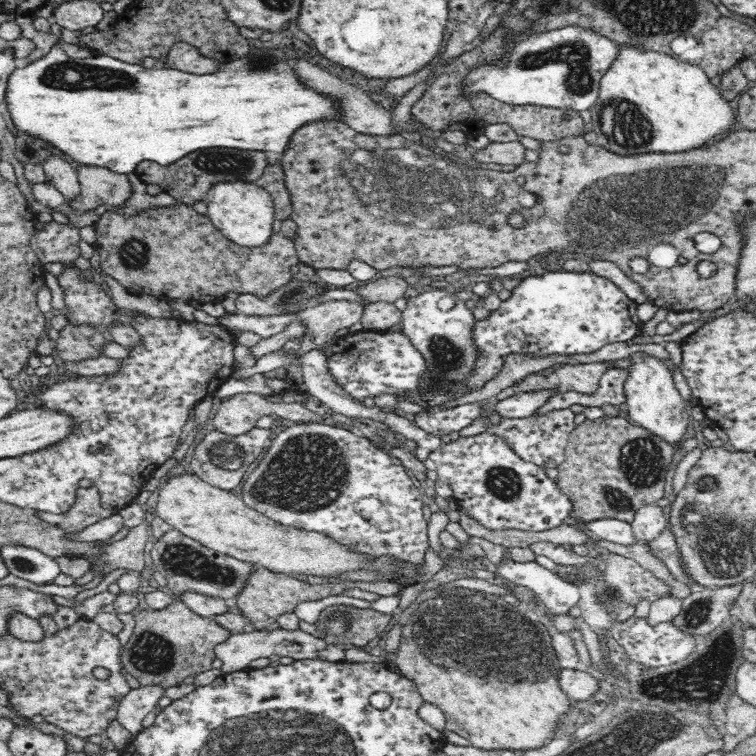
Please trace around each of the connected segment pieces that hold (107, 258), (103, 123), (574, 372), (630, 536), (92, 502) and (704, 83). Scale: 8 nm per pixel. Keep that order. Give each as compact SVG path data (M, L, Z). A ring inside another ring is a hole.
M178 200L171 206L152 206L134 215L118 214L108 207L92 226L101 268L132 294L181 298L191 303L216 301L228 292L265 295L277 286L288 284L292 278L290 268L300 261L292 239L280 231L272 232L264 244L253 247L239 245L226 238L207 214L200 214L192 206Z
M53 24L51 34L56 37L56 41L52 44L52 48L50 48L46 56L30 65L19 65L17 70L9 77L9 84L6 90L6 105L9 108L14 124L19 130L48 141L55 148L64 152L64 154L70 154L78 164L96 165L106 167L114 172L128 174L128 172L133 172L134 167L141 160L149 160L150 162L157 162L162 166L166 166L176 162L182 156L188 156L190 152L203 150L204 148L236 148L236 150L246 150L248 148L248 151L274 152L284 155L290 142L293 140L294 134L296 134L296 130L300 130L302 126L312 124L312 122L322 122L322 120L335 120L336 122L346 123L346 119L340 113L340 104L334 97L324 96L324 94L316 92L314 88L310 88L310 86L300 82L300 78L296 74L296 68L294 68L296 61L294 61L294 58L287 58L286 52L284 52L285 45L277 48L256 46L256 48L250 49L245 55L242 55L242 58L234 55L231 56L230 60L220 61L218 68L214 72L210 72L210 74L189 74L165 66L148 70L148 68L143 68L141 64L128 64L108 55L91 54L87 58L70 58L62 50L64 41L61 39L61 30L62 27Z
M602 362L580 363L578 365L564 365L555 373L558 375L560 390L590 396L598 390L600 377L607 370Z
M612 518L586 521L582 527L588 534L599 540L620 544L636 544L634 532L629 523Z
M90 486L77 491L75 504L68 513L58 515L36 512L36 514L53 526L76 534L104 518L116 515L117 511L102 509L99 491L94 486Z
M621 44L600 80L597 99L589 108L591 120L584 128L596 133L599 146L616 154L682 152L702 144L706 146L710 140L718 140L737 126L728 103L720 98L715 86L698 66L666 53Z

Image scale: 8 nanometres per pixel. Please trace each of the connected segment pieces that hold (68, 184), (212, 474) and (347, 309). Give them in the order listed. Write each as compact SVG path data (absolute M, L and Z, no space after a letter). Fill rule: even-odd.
M51 154L42 161L46 180L55 186L65 199L73 199L79 191L79 180L70 162L61 155Z
M257 425L248 432L236 436L228 435L218 429L211 430L195 447L193 459L189 464L190 472L215 488L232 491L240 484L244 474L252 468L252 462L262 454L270 436L272 436L270 427L261 428Z
M329 299L303 310L298 318L304 321L306 333L315 336L315 346L321 347L335 337L337 330L348 328L360 321L364 308L365 305L360 302Z

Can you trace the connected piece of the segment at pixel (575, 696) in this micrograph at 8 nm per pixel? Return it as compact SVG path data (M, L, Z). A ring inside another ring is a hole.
M582 666L574 669L560 667L556 677L562 692L573 702L589 701L598 692L597 680Z

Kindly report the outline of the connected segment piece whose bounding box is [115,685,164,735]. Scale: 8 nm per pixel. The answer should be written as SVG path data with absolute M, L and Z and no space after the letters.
M160 685L140 686L130 689L128 693L121 696L115 712L115 719L118 720L126 730L133 735L144 728L142 720L146 714L156 710L158 699L162 697L164 688Z

